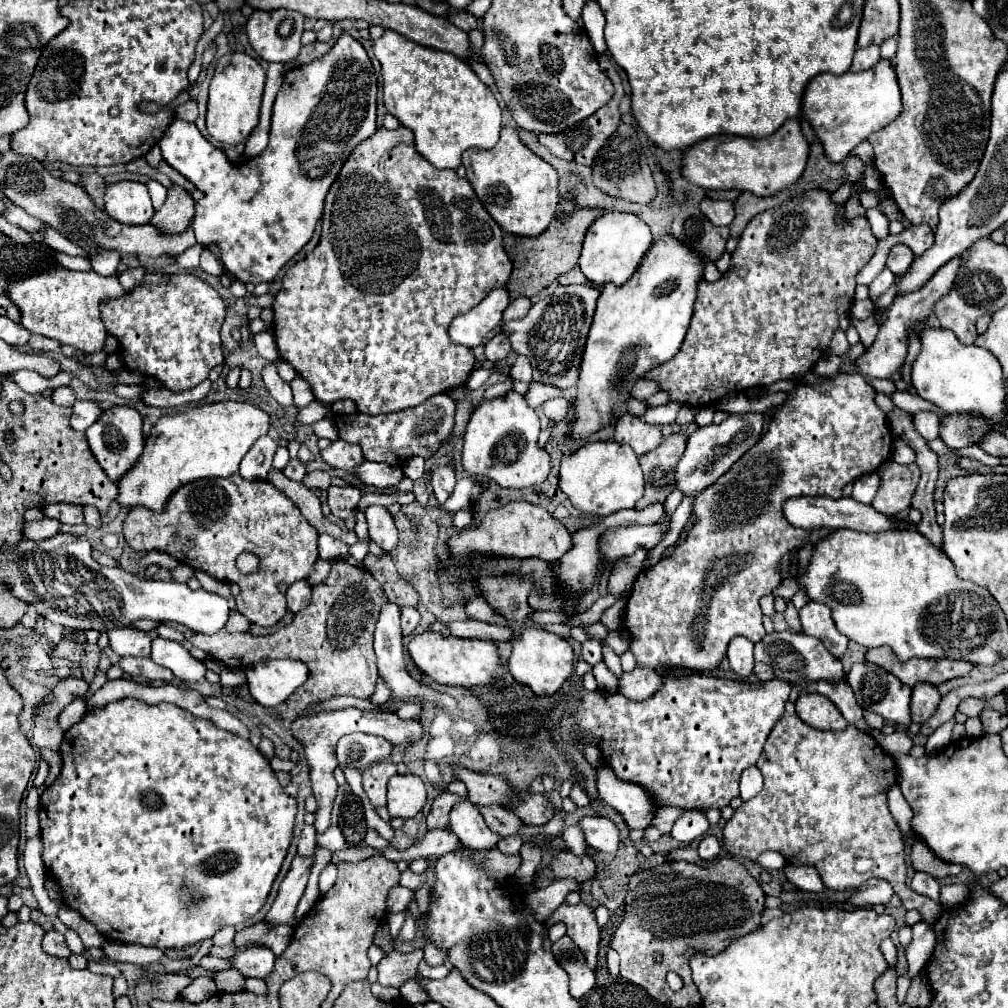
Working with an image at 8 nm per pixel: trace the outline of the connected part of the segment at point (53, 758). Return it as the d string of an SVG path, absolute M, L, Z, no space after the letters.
M38 750L38 756L40 756L42 760L46 760L48 766L50 766L50 772L48 772L48 778L46 778L46 786L50 786L50 784L56 780L56 776L60 774L62 758L60 758L58 752L52 752L52 750Z

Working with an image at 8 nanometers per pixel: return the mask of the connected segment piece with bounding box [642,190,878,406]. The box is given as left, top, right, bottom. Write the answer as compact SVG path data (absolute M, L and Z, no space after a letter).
M812 190L808 194L790 198L788 202L784 202L778 208L766 210L762 214L758 214L756 218L752 218L752 222L746 226L746 230L740 236L738 248L732 254L732 268L722 274L722 278L718 282L706 282L702 280L698 286L698 300L696 300L696 308L694 308L694 316L690 322L690 328L686 332L686 338L680 346L680 350L664 364L660 364L658 368L652 368L648 374L644 374L642 378L646 380L654 380L658 384L660 390L668 392L668 402L680 402L680 404L688 404L688 406L708 406L708 404L716 404L720 398L724 398L728 392L744 392L748 388L754 386L772 386L778 380L792 380L792 378L800 378L804 376L808 370L812 370L816 366L816 362L820 358L824 358L830 350L830 340L834 336L834 332L838 330L838 320L840 316L848 314L852 302L854 302L854 288L856 288L856 274L866 266L866 262L872 258L874 250L876 250L876 236L870 230L870 224L866 218L854 218L852 222L842 222L836 224L834 216L840 210L840 204L832 204L830 202L830 194L824 194L820 190Z

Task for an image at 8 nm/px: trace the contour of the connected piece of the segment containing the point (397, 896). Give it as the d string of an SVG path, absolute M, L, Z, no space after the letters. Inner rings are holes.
M396 886L392 892L390 892L390 898L388 898L388 902L386 902L386 912L402 912L402 910L406 910L408 908L408 902L410 902L412 898L408 898L408 890L406 888L402 888L402 886Z

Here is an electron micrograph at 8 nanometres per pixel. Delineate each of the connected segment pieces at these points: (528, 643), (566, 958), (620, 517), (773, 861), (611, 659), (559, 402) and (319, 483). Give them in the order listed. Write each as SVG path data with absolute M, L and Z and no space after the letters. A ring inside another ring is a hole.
M536 626L520 628L512 638L512 654L506 662L512 678L528 686L536 696L552 696L574 670L574 652L568 640Z
M564 936L558 942L554 942L552 950L554 950L554 956L560 962L560 966L570 976L570 994L572 994L572 998L578 1000L584 994L588 994L596 984L596 974L588 968L586 958L578 950L578 946L568 936Z
M654 502L652 506L646 506L642 510L618 510L606 518L616 518L616 526L622 526L624 522L632 522L632 524L654 524L654 522L660 522L666 518L666 510L664 510L664 504L660 502Z
M762 852L758 858L756 858L756 862L762 866L762 868L766 868L766 870L782 870L784 868L784 864L786 864L786 860L784 860L784 856L780 854L780 852Z
M600 640L600 644L602 644L602 650L604 650L604 662L606 662L606 664L608 664L608 668L616 674L616 678L620 678L620 674L622 674L620 656L618 656L614 650L610 650L610 646L606 646L606 642L604 642L604 640Z
M554 398L554 400L548 400L548 402L542 406L542 410L544 410L544 414L546 414L548 418L560 422L560 420L568 420L568 418L570 418L572 406L574 406L574 404L572 404L570 400L566 400L566 398Z
M314 470L314 472L308 472L302 480L302 484L308 488L308 490L320 490L322 496L326 496L328 488L330 488L330 476L328 472L322 472L322 470Z

